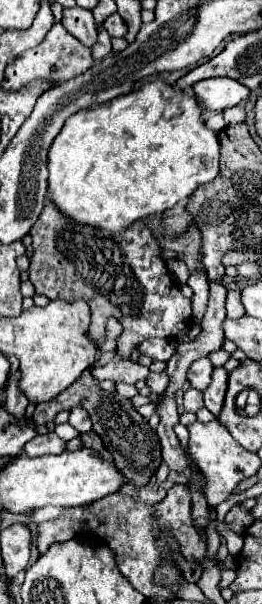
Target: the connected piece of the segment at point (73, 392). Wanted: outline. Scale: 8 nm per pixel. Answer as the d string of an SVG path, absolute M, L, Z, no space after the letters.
M86 369L68 389L64 389L64 393L56 395L52 401L48 401L44 405L38 405L32 421L36 425L46 425L48 421L54 421L54 417L60 411L70 411L72 407L82 407L90 413L90 419L94 423L94 431L100 435L104 447L112 453L112 461L114 461L116 469L124 475L124 479L138 489L148 485L148 481L154 477L156 469L162 463L160 441L158 441L156 431L150 429L148 421L144 421L138 415L138 411L134 409L130 399L102 391L98 387L98 381L90 375L90 369Z

